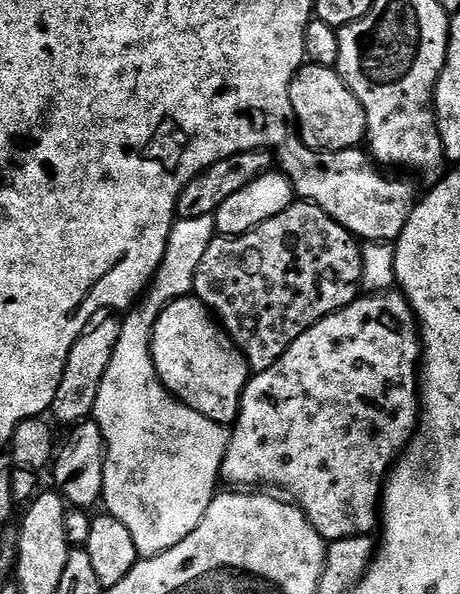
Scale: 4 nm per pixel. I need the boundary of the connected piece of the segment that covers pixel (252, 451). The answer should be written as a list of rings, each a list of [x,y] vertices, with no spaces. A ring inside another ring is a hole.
[[[391,290],[377,294],[359,295],[350,304],[345,304],[337,312],[328,314],[320,322],[316,322],[292,346],[284,350],[284,354],[268,370],[253,373],[246,381],[246,388],[242,391],[242,398],[238,402],[238,418],[229,433],[230,441],[226,453],[222,458],[220,476],[227,485],[237,486],[242,490],[254,490],[257,484],[267,484],[267,489],[277,490],[285,494],[308,518],[308,522],[322,535],[327,542],[343,540],[349,536],[364,536],[375,531],[380,518],[380,472],[378,463],[382,456],[394,458],[410,442],[416,431],[420,415],[420,329],[416,317],[406,303],[401,291]]]

